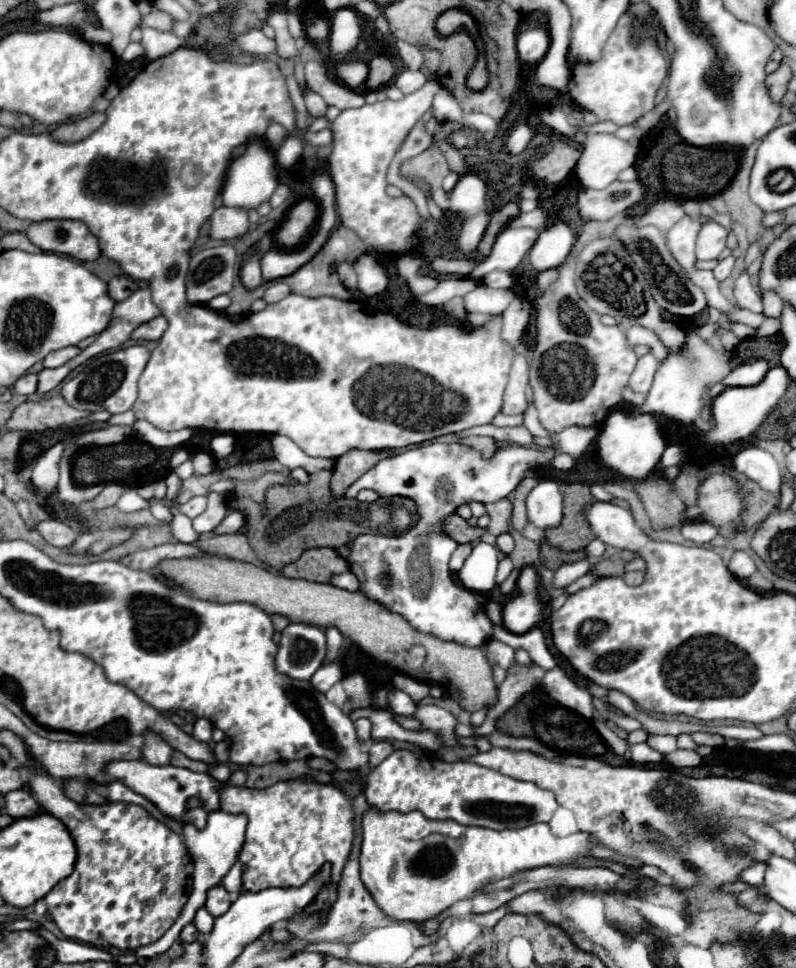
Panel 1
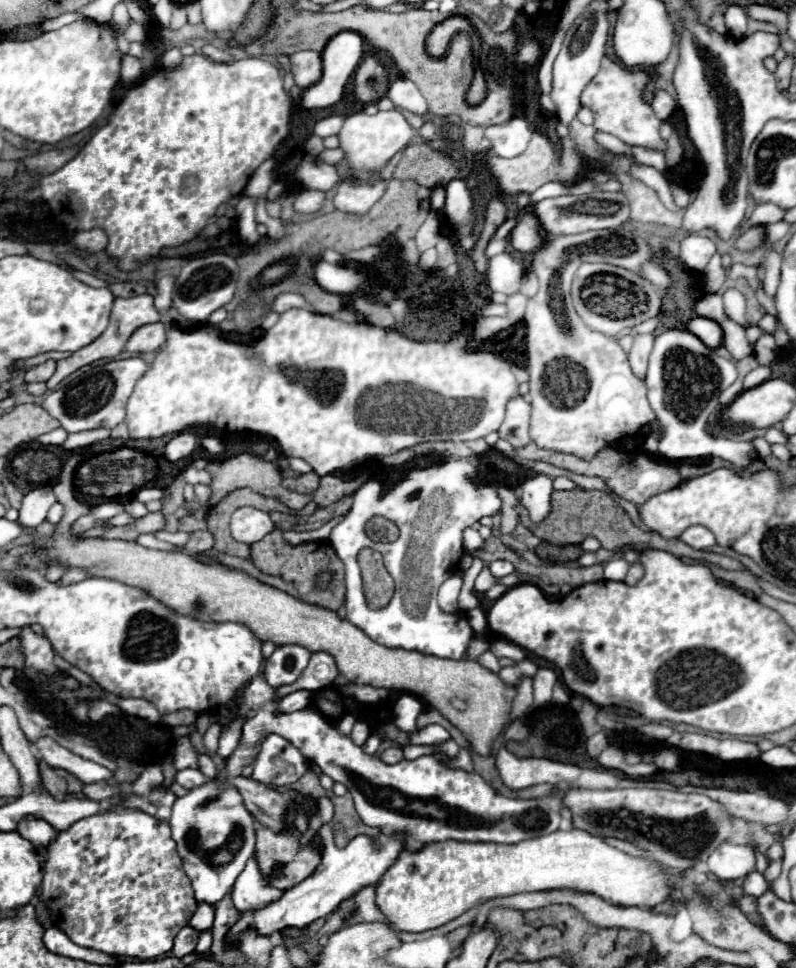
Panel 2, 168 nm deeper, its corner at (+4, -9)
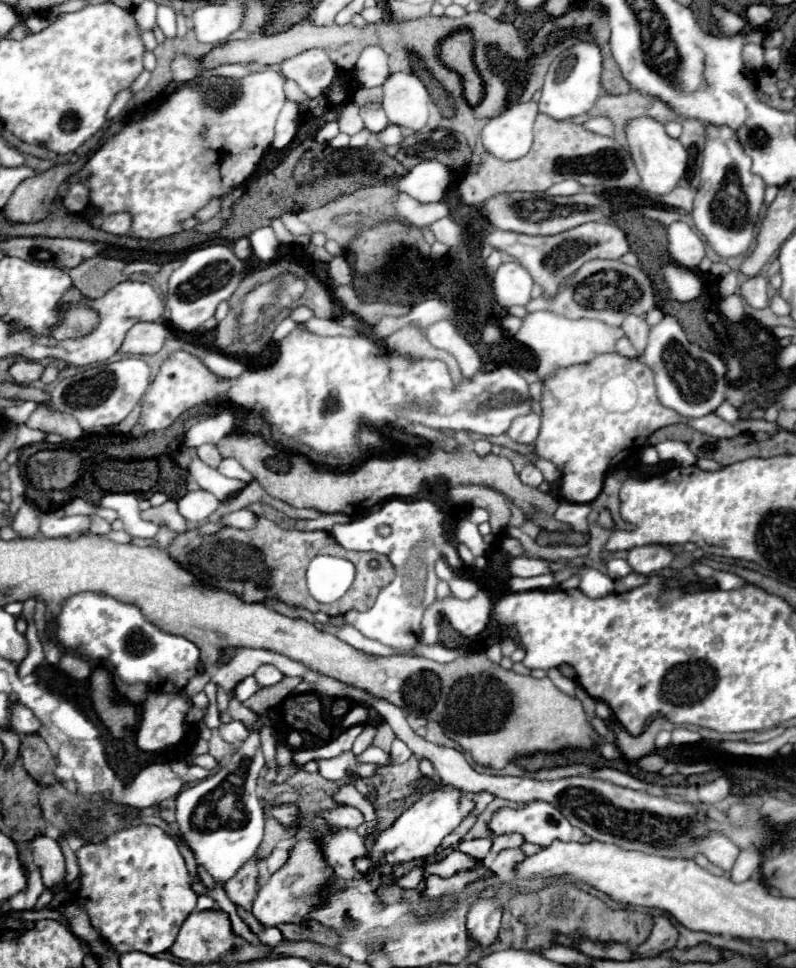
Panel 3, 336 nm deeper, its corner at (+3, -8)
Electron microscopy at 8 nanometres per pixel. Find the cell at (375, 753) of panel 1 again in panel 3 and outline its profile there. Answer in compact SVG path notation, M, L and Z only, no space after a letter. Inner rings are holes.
M399 738L393 740L389 754L391 754L393 762L407 762L413 756L413 752L407 748L407 744L403 744L403 740L399 740Z

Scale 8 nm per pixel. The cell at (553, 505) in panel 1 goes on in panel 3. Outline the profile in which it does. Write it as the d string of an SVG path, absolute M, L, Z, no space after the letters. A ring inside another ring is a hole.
M525 464L521 470L519 470L519 478L521 478L521 482L525 482L525 484L529 484L529 486L539 486L541 482L543 482L543 474L541 474L541 470L535 466L535 464Z

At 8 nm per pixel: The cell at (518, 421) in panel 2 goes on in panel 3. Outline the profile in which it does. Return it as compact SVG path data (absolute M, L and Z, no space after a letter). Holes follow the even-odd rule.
M527 414L517 418L509 428L509 438L517 444L527 444L527 440L535 440L539 436L541 428L541 416L539 414Z

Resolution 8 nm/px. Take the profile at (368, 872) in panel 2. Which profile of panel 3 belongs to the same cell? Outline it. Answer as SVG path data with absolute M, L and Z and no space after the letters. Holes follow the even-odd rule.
M421 760L421 772L425 776L429 776L435 784L439 784L439 788L429 790L419 802L415 802L407 812L403 812L403 816L385 832L379 832L375 836L375 844L371 848L369 858L359 858L355 860L355 868L361 872L369 872L369 870L379 870L383 872L389 864L393 862L405 862L405 860L413 860L413 858L425 858L429 854L433 854L437 850L437 846L469 816L469 812L475 808L475 802L467 796L467 792L455 788L455 786L447 786L443 784L437 776L435 776L435 768L431 766L429 760Z

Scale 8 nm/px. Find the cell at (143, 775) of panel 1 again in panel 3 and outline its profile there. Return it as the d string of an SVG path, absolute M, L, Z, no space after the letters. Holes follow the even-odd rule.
M11 702L11 726L21 734L31 734L41 730L41 722L35 718L35 714L21 702Z

